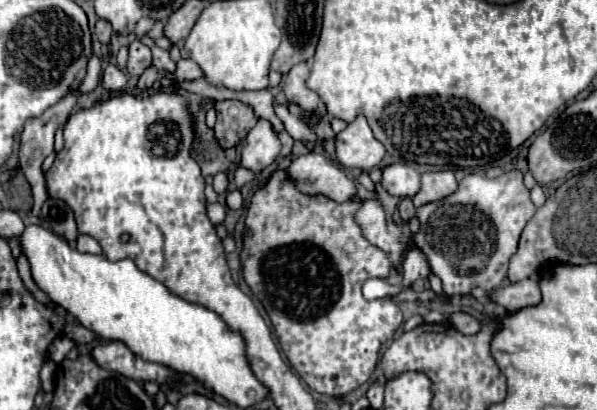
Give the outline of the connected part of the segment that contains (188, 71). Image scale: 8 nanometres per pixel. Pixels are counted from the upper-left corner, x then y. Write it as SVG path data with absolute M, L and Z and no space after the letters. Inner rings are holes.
M180 59L176 63L176 77L178 81L196 81L196 79L204 79L204 73L192 59Z

